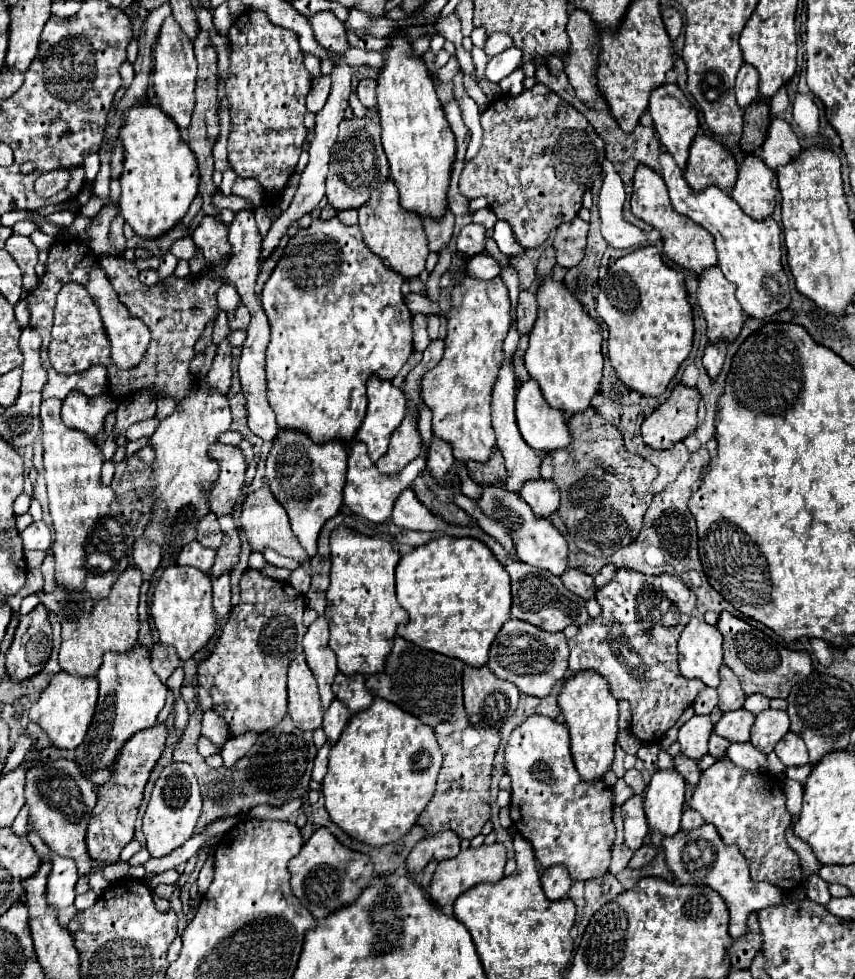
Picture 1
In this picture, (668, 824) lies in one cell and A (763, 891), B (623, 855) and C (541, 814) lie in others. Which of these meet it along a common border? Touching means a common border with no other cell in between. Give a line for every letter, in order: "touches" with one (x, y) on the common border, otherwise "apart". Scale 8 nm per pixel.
A: touches (672, 835)
B: apart
C: apart

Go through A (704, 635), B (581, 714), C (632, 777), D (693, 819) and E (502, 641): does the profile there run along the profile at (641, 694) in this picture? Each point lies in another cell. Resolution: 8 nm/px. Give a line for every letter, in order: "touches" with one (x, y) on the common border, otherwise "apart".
A: touches (678, 658)
B: touches (602, 677)
C: apart
D: apart
E: touches (568, 657)

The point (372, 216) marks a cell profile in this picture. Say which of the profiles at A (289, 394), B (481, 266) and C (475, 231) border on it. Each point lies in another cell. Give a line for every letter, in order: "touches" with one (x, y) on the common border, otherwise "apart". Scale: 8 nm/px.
A: touches (367, 245)
B: apart
C: apart

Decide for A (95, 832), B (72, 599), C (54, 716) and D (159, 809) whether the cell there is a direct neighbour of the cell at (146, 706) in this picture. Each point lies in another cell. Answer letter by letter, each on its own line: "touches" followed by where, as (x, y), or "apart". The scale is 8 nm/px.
A: touches (127, 741)
B: touches (113, 651)
C: touches (93, 713)
D: apart

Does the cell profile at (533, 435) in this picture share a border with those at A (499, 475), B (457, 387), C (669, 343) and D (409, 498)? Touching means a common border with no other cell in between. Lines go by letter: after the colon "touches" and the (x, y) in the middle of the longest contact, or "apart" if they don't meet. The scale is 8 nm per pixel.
A: apart
B: apart
C: apart
D: apart

